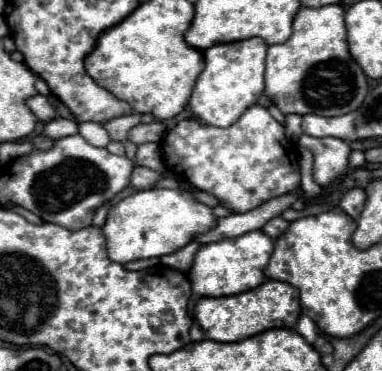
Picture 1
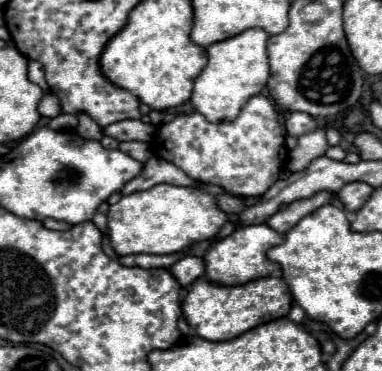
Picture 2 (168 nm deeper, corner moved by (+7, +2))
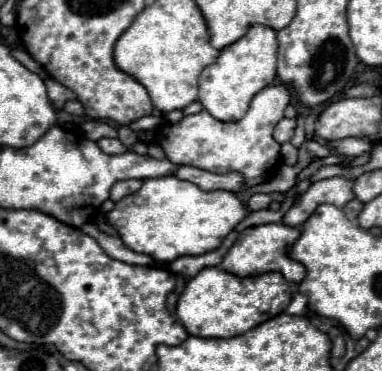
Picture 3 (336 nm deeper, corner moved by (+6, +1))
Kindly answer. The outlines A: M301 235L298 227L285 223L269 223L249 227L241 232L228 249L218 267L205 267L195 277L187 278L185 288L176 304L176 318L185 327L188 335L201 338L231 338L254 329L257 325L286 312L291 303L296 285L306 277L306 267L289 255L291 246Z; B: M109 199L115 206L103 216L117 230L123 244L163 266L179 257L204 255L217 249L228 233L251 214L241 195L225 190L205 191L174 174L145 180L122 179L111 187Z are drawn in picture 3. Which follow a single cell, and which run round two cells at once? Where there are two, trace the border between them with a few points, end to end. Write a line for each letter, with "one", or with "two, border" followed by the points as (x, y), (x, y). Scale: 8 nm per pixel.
A: two, border (220, 265), (222, 269), (241, 277), (267, 271), (276, 271), (287, 281), (295, 285)
B: two, border (142, 180), (141, 185), (136, 191), (126, 194), (115, 203)

